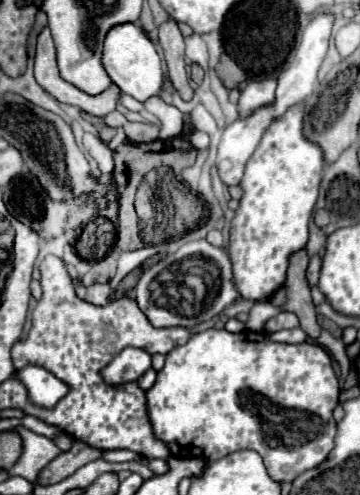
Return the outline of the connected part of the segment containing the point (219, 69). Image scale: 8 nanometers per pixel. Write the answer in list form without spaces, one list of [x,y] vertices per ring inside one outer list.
[[[228,55],[220,57],[220,63],[216,65],[216,75],[220,77],[226,89],[236,89],[246,81],[246,73]]]

